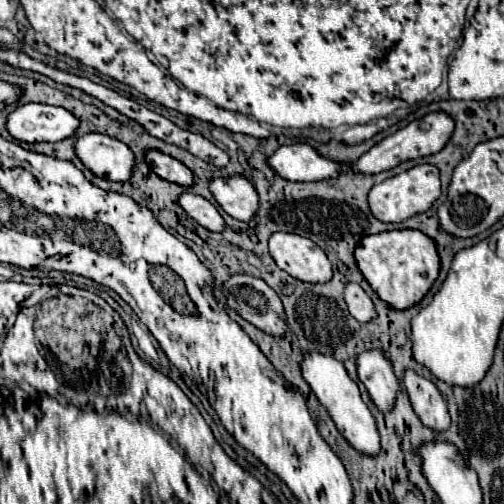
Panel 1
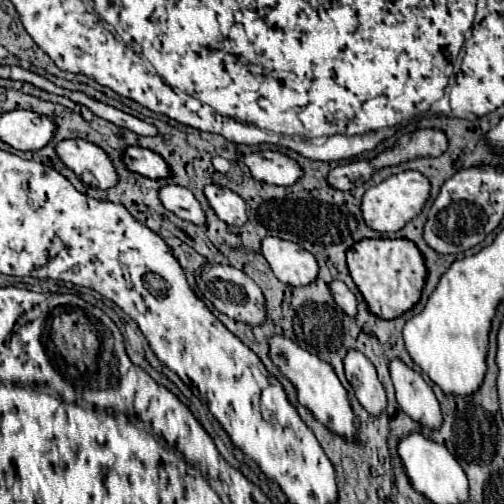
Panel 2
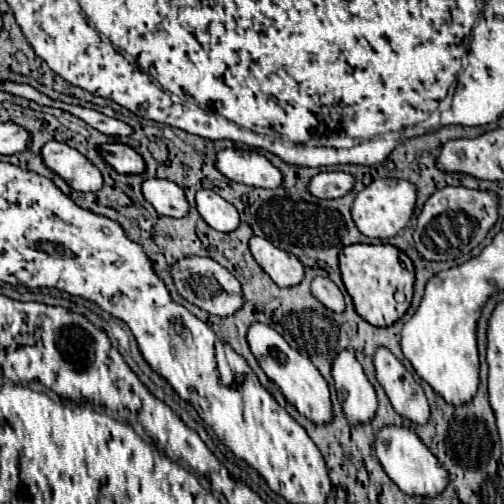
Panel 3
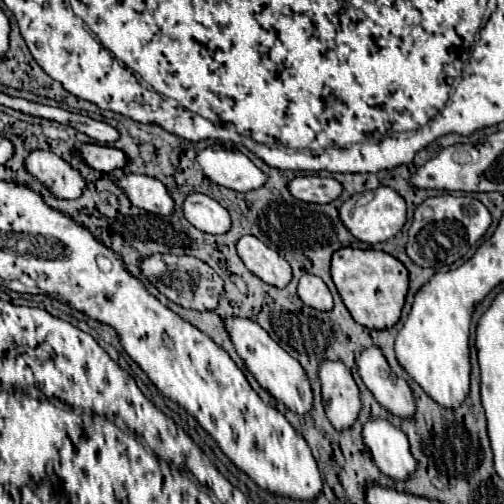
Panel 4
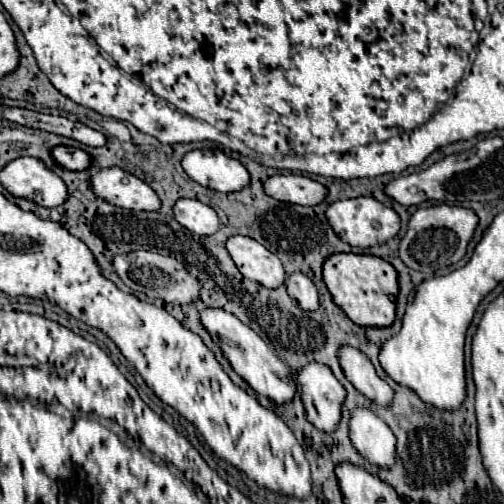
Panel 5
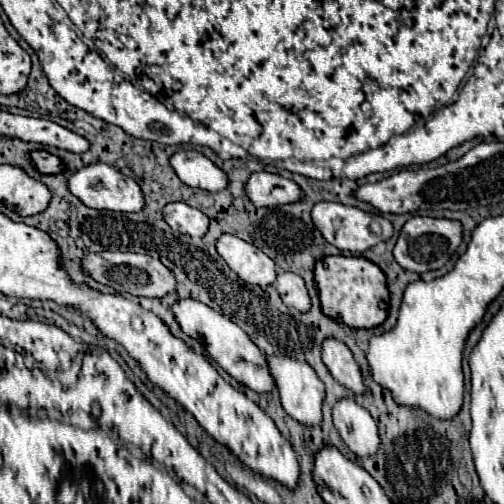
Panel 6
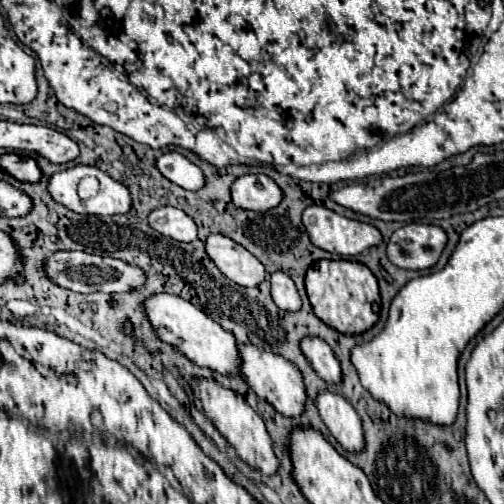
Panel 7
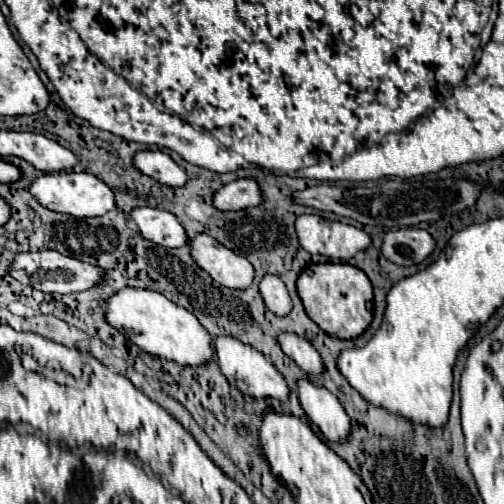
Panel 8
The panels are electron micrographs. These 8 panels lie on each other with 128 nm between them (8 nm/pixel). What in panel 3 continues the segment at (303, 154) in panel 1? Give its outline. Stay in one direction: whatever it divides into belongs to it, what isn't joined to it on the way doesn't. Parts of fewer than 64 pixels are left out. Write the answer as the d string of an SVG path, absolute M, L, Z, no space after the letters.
M220 150L216 152L216 170L238 184L254 188L276 188L282 174L260 154L248 150Z

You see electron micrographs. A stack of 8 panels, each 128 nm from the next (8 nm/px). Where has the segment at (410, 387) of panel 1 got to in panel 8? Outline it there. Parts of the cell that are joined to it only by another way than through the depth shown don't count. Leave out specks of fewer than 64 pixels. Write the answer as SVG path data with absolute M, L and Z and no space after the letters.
M282 332L282 334L278 336L278 344L280 344L282 352L284 352L290 360L294 360L306 374L316 376L316 374L320 374L320 372L324 370L318 352L314 350L314 346L312 346L308 340L304 340L304 338L296 336L296 334Z

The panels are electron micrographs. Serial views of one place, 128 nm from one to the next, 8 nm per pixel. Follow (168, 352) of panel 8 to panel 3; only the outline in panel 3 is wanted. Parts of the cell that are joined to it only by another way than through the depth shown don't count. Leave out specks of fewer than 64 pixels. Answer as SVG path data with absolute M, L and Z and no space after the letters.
M260 322L250 324L246 340L248 340L248 346L250 346L254 358L258 360L260 368L280 388L280 392L284 394L288 404L292 404L302 416L306 416L314 424L326 424L332 420L332 402L330 402L328 384L308 358L304 358L300 352L292 350L288 346L288 342L274 328L260 324Z

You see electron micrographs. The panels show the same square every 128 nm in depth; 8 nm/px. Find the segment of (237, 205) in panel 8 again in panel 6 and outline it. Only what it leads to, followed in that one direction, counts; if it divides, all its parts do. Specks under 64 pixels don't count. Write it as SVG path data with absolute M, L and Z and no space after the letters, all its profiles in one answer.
M268 172L252 174L244 190L248 200L252 200L252 204L256 204L258 208L290 204L302 196L300 188L292 180L286 180L278 174L268 174Z

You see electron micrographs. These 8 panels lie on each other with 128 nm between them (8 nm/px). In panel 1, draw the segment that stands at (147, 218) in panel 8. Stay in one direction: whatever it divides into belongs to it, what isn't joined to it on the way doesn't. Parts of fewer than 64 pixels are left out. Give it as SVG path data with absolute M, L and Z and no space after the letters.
M242 176L216 178L210 182L210 192L222 210L236 220L248 222L258 210L258 194Z

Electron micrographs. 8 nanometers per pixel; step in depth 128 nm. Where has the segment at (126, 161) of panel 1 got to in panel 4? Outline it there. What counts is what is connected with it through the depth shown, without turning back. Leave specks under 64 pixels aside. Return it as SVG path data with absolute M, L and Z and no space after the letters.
M34 150L24 160L24 168L38 178L56 198L72 200L78 198L84 190L84 180L78 170L58 158L54 152Z

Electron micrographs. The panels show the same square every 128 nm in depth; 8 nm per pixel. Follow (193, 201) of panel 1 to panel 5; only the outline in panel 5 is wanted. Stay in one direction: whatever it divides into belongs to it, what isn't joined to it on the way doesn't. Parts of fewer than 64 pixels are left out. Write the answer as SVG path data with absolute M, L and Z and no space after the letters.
M102 168L92 176L92 190L102 200L128 210L158 210L160 200L156 192L140 178L122 168Z

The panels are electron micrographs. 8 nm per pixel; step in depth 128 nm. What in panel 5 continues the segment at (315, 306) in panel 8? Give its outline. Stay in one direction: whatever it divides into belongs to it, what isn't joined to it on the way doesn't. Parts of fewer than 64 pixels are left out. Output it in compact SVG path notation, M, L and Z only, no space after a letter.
M332 254L322 268L324 282L336 306L358 326L390 326L396 312L398 278L396 270L382 258L370 254Z

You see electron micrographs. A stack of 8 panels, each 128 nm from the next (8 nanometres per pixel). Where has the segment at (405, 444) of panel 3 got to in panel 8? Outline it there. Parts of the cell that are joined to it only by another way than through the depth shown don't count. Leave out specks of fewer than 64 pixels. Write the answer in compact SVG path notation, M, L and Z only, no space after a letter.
M308 378L298 380L298 400L304 408L308 420L320 428L320 432L330 440L344 440L350 432L350 418L346 416L338 398L324 386L312 384Z

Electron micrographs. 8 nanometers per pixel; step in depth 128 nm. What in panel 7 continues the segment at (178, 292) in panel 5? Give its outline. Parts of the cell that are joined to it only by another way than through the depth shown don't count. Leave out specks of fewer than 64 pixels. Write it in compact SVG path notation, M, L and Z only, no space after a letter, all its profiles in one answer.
M54 252L44 258L44 274L50 282L68 288L72 292L128 292L128 290L140 290L144 284L144 274L114 258L94 256L86 252Z

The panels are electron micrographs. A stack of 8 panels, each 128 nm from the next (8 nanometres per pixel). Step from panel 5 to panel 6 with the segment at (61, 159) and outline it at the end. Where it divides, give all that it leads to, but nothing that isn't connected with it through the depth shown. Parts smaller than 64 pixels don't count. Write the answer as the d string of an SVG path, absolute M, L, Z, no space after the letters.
M38 150L38 152L32 152L30 154L30 160L32 160L32 166L40 172L40 174L58 174L58 172L62 172L62 162L56 158L56 156L52 156L52 154L48 154L48 152L44 152L44 150Z

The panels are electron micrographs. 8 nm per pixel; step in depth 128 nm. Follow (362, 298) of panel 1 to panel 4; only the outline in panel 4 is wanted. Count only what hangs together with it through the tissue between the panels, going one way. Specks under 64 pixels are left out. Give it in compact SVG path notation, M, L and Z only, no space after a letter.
M304 274L298 282L298 298L316 310L330 310L332 308L332 294L326 284L312 274Z

